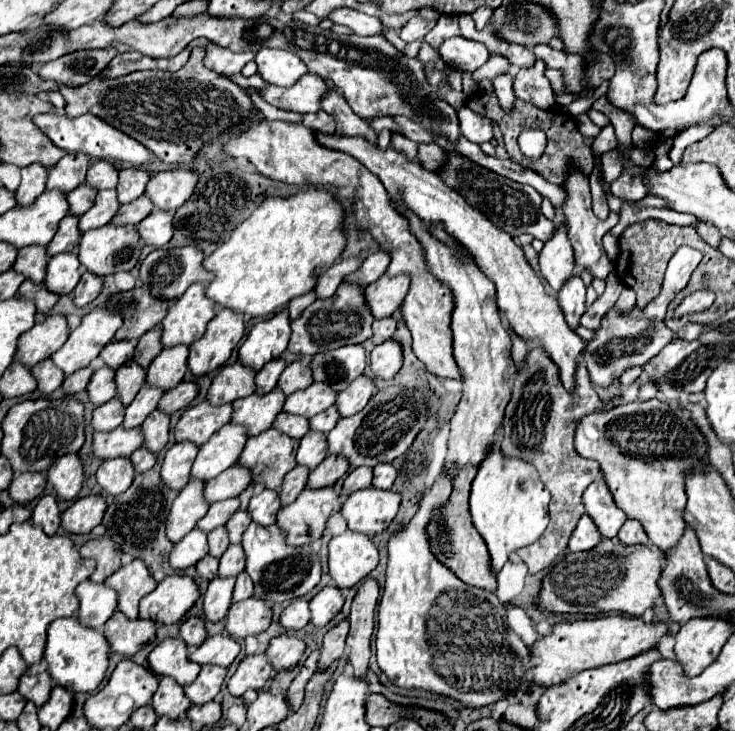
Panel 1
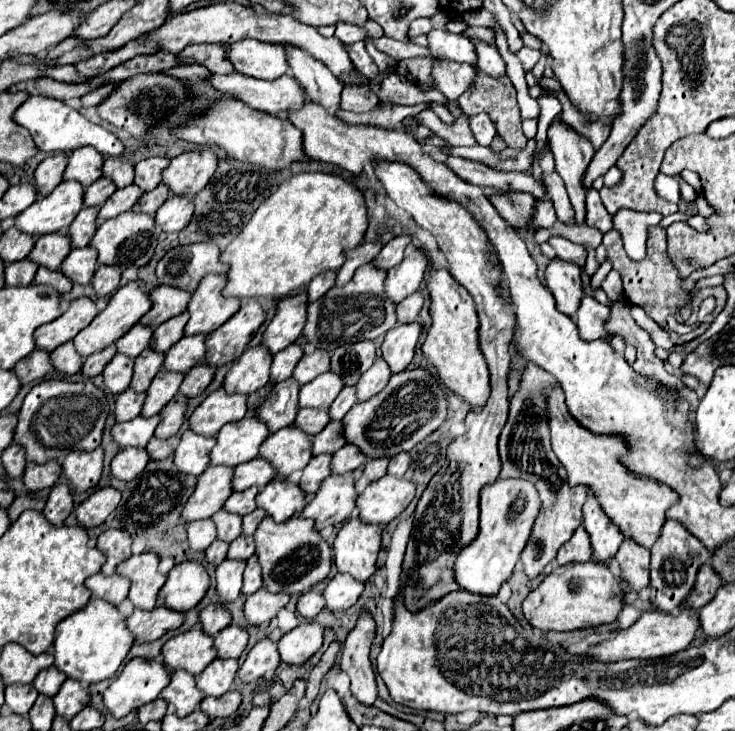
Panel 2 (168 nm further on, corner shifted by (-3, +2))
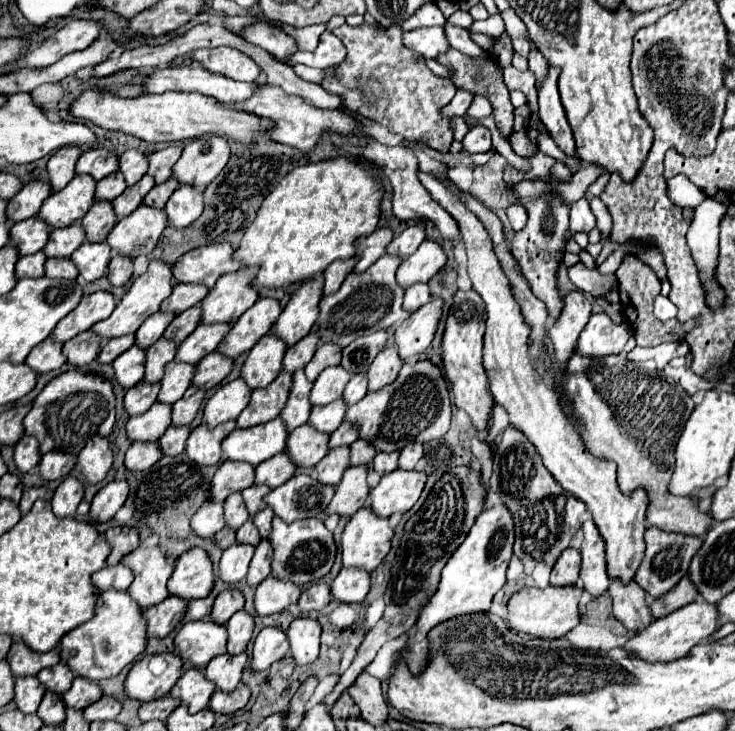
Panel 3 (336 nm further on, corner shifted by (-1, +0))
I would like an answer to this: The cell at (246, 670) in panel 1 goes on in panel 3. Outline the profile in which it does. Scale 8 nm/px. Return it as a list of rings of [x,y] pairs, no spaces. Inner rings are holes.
[[[263,628],[253,644],[251,668],[255,672],[263,672],[273,662],[279,662],[287,650],[289,650],[289,642],[287,642],[285,632],[277,628]]]

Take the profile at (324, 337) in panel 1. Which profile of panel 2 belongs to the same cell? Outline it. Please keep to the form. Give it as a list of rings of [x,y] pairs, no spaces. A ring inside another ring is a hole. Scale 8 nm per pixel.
[[[375,264],[361,266],[353,280],[345,286],[333,286],[323,298],[315,300],[307,308],[307,324],[305,324],[305,338],[321,350],[333,352],[343,344],[353,344],[357,340],[377,340],[387,330],[397,324],[395,302],[385,294],[383,282],[387,278],[387,270]]]

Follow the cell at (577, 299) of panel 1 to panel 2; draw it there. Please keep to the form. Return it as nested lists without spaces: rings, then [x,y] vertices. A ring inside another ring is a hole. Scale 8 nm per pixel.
[[[583,296],[581,300],[581,308],[575,316],[575,324],[579,328],[579,336],[581,340],[593,342],[593,340],[609,340],[613,336],[613,332],[609,332],[605,328],[605,322],[609,320],[609,308],[599,304],[595,298]]]

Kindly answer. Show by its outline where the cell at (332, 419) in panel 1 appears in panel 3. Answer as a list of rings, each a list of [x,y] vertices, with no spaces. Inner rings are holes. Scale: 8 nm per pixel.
[[[355,374],[355,376],[349,380],[349,384],[345,386],[343,400],[345,400],[347,406],[351,406],[351,404],[363,400],[365,394],[367,394],[367,378],[365,378],[365,374]]]

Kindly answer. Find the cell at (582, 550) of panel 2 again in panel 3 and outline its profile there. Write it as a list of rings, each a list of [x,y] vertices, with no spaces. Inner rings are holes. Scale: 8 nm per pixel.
[[[567,548],[553,566],[551,584],[553,586],[573,584],[573,582],[579,580],[579,570],[581,570],[581,554],[579,554],[579,550],[577,548]]]

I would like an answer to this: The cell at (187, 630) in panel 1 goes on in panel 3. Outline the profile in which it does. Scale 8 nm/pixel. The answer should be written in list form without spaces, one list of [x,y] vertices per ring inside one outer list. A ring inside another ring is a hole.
[[[225,590],[215,598],[211,620],[217,624],[227,624],[229,618],[243,608],[243,596],[237,590]]]

